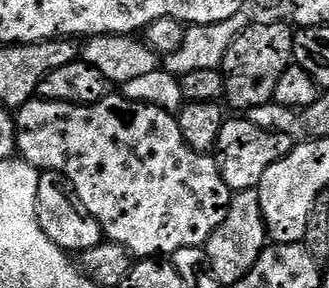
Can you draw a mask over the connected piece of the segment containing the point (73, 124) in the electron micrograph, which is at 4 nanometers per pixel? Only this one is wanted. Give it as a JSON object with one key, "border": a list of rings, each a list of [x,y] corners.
{"border":[[[108,94],[95,104],[26,100],[17,109],[17,152],[40,170],[54,170],[69,180],[71,176],[78,203],[88,208],[86,211],[97,221],[102,235],[126,247],[135,258],[155,258],[163,254],[159,252],[173,254],[181,248],[206,245],[231,205],[233,193],[221,178],[216,157],[188,148],[172,113],[122,94]]]}

